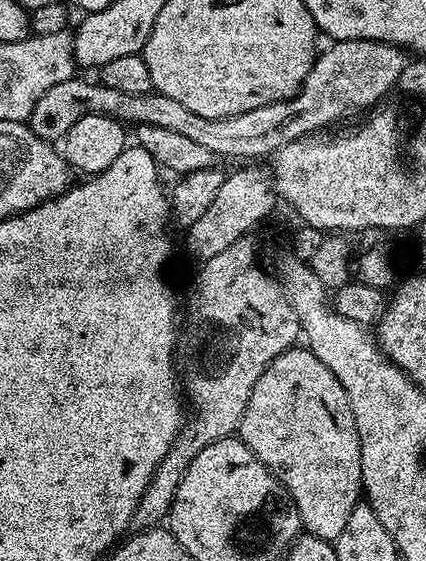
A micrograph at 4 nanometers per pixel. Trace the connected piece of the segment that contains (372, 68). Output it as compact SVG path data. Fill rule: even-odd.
M367 39L333 41L330 46L330 49L322 48L318 52L317 60L313 62L301 90L290 101L267 103L263 107L255 107L255 111L243 111L243 115L203 119L203 115L187 111L183 103L167 99L167 95L162 93L154 91L143 95L129 95L127 91L115 91L115 87L107 87L96 80L80 81L80 76L74 75L63 83L55 83L55 87L51 87L51 91L47 91L47 95L43 95L43 99L35 103L27 124L39 139L57 143L64 139L71 127L75 127L75 123L79 123L79 119L83 119L83 115L98 113L114 117L117 121L133 127L154 125L176 131L179 135L207 147L207 151L211 151L218 158L268 158L277 149L310 135L320 134L317 133L320 129L325 129L352 113L364 114L372 110L388 98L385 96L392 89L398 88L407 64L406 50L382 41Z

